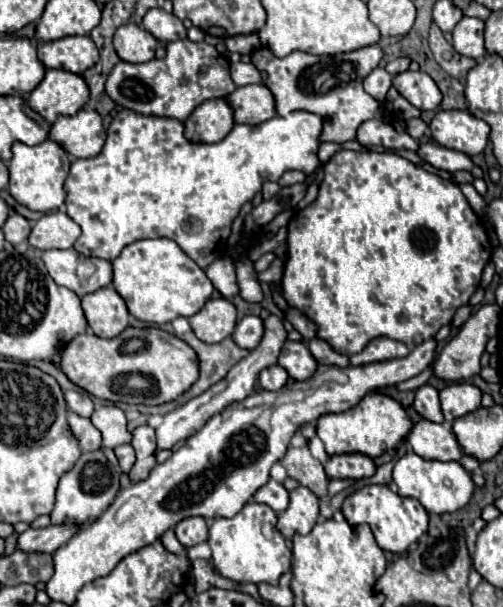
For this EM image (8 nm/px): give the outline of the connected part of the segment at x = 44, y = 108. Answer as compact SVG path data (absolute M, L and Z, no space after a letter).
M46 70L44 80L30 92L28 104L44 120L54 122L58 116L76 114L90 98L88 84L80 74L66 70Z

